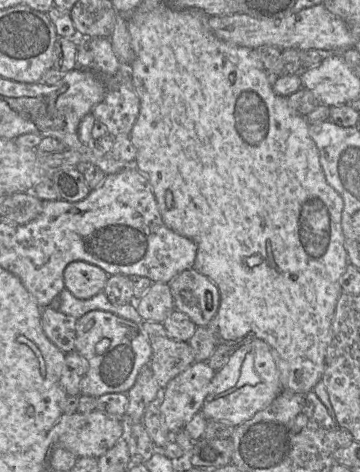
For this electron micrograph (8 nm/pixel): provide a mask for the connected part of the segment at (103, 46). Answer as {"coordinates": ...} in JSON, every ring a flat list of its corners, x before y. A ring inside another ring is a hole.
{"coordinates":[[106,37,77,38,75,69,89,70,103,84,104,99,92,110,94,118,103,123,112,136,129,135,139,114,139,98,134,90,129,69,116,57,111,42]]}

